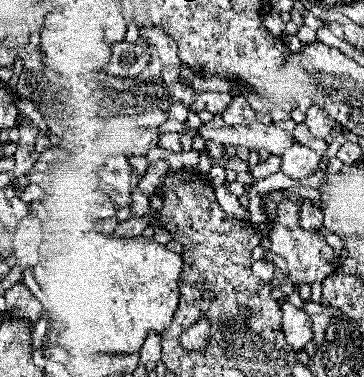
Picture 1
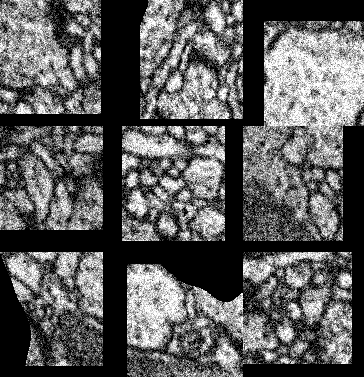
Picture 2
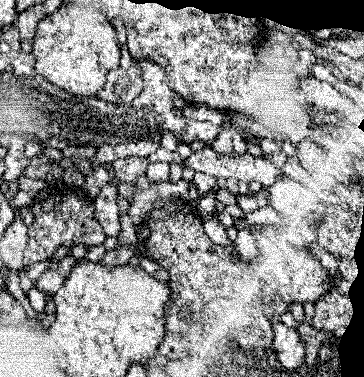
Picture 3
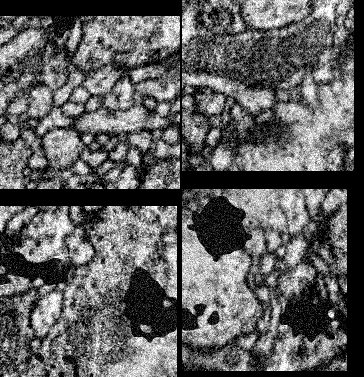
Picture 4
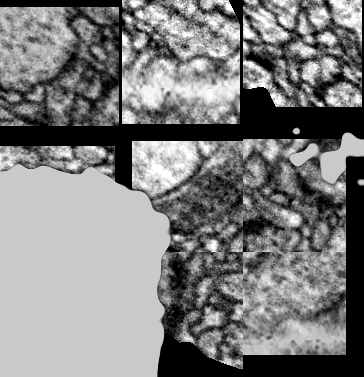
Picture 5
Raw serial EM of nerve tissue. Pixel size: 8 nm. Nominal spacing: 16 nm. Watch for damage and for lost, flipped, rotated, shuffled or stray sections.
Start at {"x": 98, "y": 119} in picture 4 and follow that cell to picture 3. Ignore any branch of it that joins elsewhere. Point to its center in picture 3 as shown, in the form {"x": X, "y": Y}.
{"x": 227, "y": 168}

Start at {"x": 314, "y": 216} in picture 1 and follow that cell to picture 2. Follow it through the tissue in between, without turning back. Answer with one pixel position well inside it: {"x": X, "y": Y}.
{"x": 209, "y": 222}

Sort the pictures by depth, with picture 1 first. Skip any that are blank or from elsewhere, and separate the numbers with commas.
1, 3, 5, 4, 2

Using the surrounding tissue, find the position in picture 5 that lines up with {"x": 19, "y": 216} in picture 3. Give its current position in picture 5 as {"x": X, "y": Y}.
{"x": 248, "y": 7}

